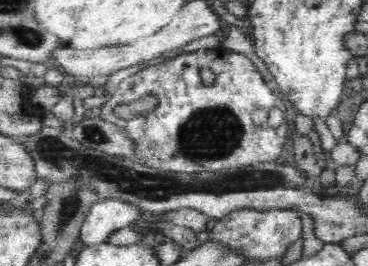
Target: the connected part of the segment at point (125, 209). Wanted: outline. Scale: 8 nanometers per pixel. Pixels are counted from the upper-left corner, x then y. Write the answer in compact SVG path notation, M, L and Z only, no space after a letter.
M101 198L86 217L81 228L81 242L85 246L104 241L112 232L128 227L146 211L137 204L119 198Z

